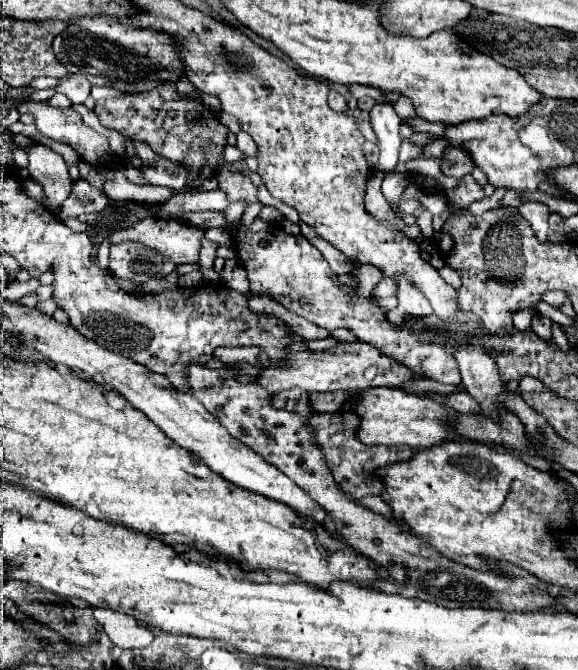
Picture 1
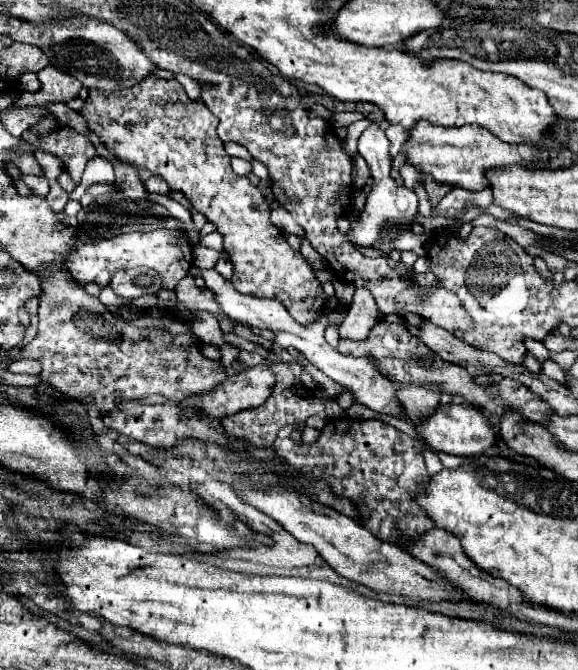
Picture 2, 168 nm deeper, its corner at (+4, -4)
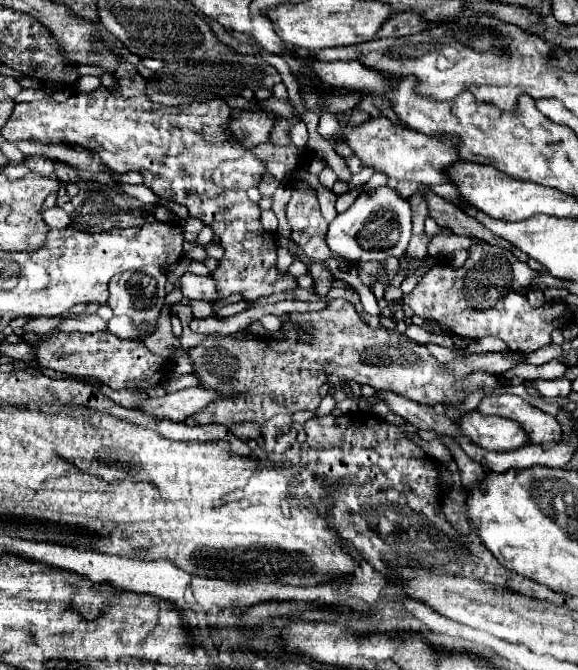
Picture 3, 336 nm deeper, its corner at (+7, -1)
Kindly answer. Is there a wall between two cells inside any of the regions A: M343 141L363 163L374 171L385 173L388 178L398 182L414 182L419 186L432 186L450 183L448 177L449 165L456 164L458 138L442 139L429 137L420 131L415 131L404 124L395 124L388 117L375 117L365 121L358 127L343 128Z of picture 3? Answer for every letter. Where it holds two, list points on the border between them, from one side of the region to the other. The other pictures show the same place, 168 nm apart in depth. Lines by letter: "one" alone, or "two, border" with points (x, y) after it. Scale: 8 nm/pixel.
A: one

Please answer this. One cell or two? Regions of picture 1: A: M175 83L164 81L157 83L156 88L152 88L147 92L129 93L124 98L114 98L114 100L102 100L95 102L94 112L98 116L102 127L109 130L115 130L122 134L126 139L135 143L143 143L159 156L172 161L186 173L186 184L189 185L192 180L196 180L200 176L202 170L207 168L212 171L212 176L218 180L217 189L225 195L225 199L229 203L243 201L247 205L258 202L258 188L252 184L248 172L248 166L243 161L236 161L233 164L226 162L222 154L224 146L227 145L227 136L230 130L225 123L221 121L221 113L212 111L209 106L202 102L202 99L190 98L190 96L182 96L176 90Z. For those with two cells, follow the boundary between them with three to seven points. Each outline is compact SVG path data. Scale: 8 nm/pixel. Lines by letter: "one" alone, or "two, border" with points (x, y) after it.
A: one

